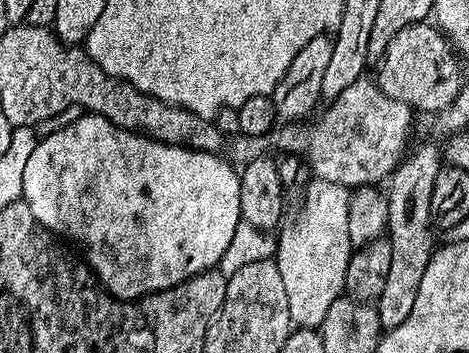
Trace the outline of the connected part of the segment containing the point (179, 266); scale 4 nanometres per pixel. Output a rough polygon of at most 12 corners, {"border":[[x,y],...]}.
{"border":[[89,113],[23,201],[121,300],[219,267],[237,167]]}

